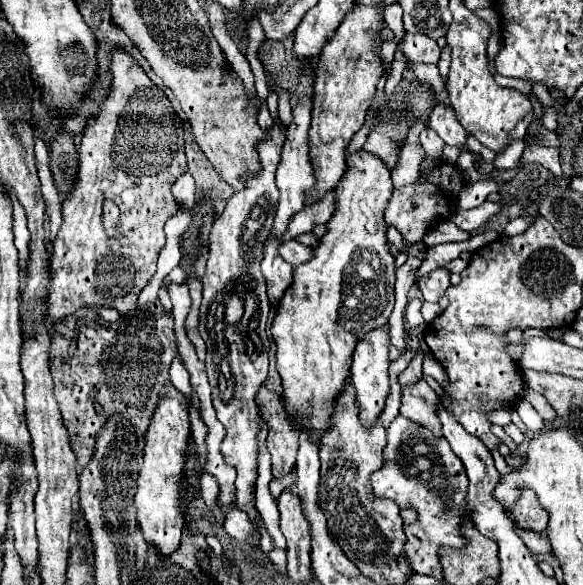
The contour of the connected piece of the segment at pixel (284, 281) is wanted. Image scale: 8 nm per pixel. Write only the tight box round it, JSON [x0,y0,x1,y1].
[260,239,292,307]

